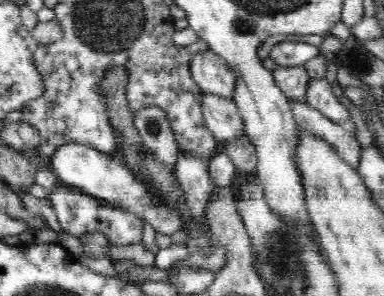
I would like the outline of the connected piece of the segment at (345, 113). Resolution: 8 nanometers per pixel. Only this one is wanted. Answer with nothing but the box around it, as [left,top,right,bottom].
[305,77,350,125]

